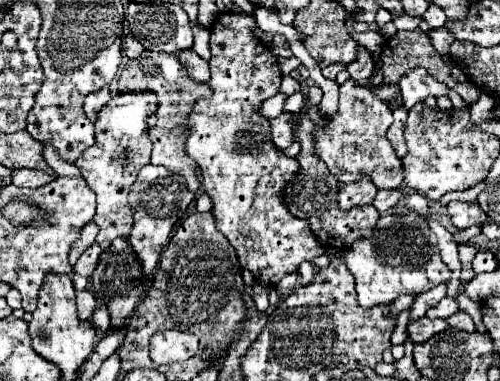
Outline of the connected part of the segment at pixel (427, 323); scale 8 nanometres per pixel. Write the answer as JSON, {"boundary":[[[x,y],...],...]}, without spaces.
{"boundary":[[[424,316],[424,318],[408,324],[408,334],[410,334],[412,342],[422,344],[422,342],[430,340],[434,334],[438,334],[438,332],[442,332],[446,328],[448,328],[446,320],[430,320],[430,318]]]}

